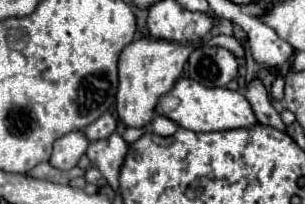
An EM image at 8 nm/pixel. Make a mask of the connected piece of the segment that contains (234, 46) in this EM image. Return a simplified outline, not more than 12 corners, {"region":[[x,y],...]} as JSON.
{"region":[[215,36],[211,46],[225,46],[233,56],[245,58],[245,48],[235,36]]}

